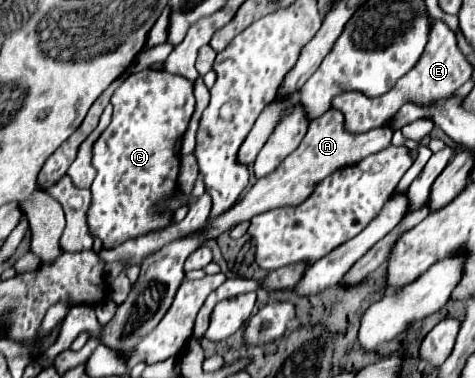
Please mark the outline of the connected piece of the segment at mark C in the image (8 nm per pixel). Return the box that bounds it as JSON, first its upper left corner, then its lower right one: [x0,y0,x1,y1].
[88,68,194,248]

